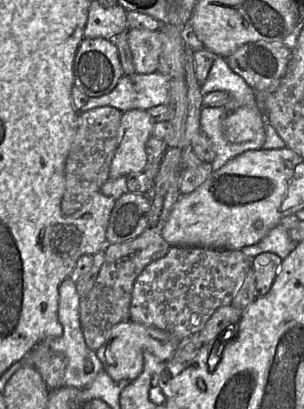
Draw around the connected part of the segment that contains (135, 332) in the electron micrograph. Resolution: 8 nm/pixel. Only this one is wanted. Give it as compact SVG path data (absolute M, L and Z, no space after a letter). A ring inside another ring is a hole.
M127 320L110 329L104 343L95 353L102 363L103 371L114 381L133 381L143 370L145 351L151 352L159 360L168 360L173 357L179 343L176 337L166 331Z

